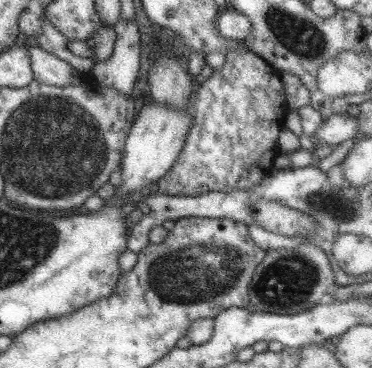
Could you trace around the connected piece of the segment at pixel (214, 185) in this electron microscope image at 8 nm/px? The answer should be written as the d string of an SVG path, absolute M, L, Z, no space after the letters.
M246 49L228 51L224 62L222 66L213 69L210 77L201 80L196 86L192 102L192 125L174 165L156 182L160 194L198 196L210 191L248 190L258 185L273 169L273 161L278 154L277 138L287 112L279 73L265 60Z

